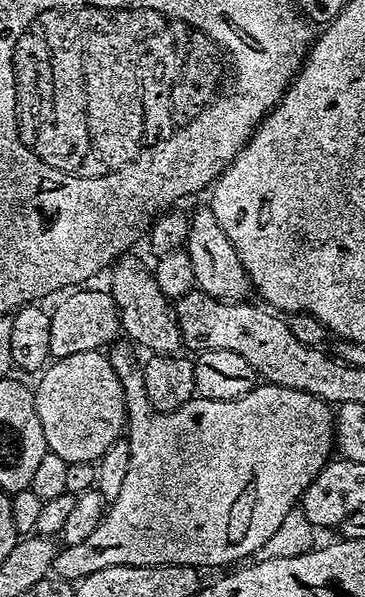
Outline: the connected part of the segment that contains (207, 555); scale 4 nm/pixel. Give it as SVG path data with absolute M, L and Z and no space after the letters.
M128 342L120 343L113 343L107 349L106 355L110 366L114 368L114 374L118 374L118 382L122 386L122 394L124 395L126 439L130 446L130 464L126 466L126 478L122 481L121 489L107 505L104 519L100 521L100 524L94 530L90 541L90 549L92 548L93 554L100 556L100 560L98 560L99 567L146 566L147 568L153 568L163 564L188 564L191 568L197 570L205 570L204 568L224 570L229 566L239 565L241 562L255 557L260 551L262 542L266 542L274 535L274 530L278 530L282 518L286 518L286 514L290 514L290 510L297 507L300 497L304 495L306 486L317 476L320 469L328 463L330 453L334 448L332 438L333 409L325 400L319 400L316 396L306 394L302 390L290 390L286 386L260 382L257 383L250 394L246 394L242 398L211 400L205 396L196 396L173 409L172 412L158 412L146 394L144 370L138 360L136 364L136 356L132 353L133 345Z

